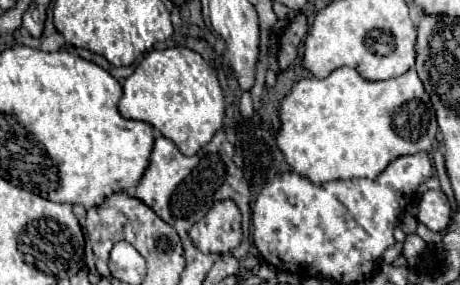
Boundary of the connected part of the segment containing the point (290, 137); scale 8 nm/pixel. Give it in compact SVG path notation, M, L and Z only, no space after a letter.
M341 67L325 79L301 79L281 101L281 131L277 135L277 145L295 173L305 175L319 185L333 179L373 179L397 157L431 151L435 147L437 131L433 105L415 69L387 81L365 81L357 69Z

